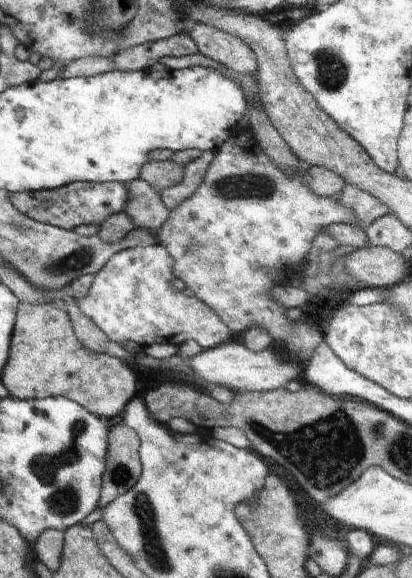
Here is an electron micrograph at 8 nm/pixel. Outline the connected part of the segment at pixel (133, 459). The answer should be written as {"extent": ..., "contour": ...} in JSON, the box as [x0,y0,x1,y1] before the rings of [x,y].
{"extent":[84,424,142,525],"contour":[[[117,424],[109,428],[106,472],[102,476],[100,500],[97,509],[85,518],[84,524],[91,525],[102,520],[102,510],[138,482],[142,470],[140,445],[138,434],[130,426]]]}

